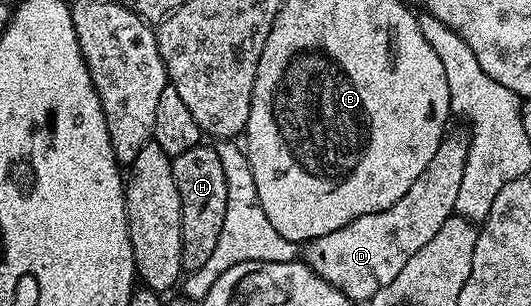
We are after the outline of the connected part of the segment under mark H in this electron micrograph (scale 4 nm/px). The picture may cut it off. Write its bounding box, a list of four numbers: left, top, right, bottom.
[172,143,227,274]

